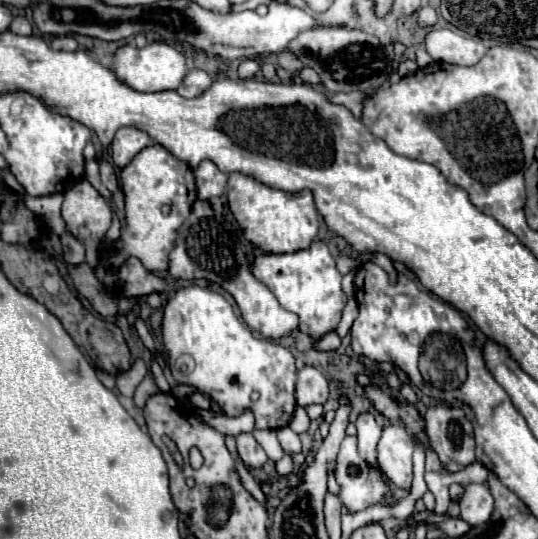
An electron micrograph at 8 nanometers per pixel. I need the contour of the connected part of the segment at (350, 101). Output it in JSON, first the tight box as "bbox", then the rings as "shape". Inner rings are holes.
{"bbox":[330,92,362,118],"shape":[[[346,92],[346,94],[332,94],[330,102],[346,106],[356,118],[360,118],[362,112],[362,94],[360,92]]]}

